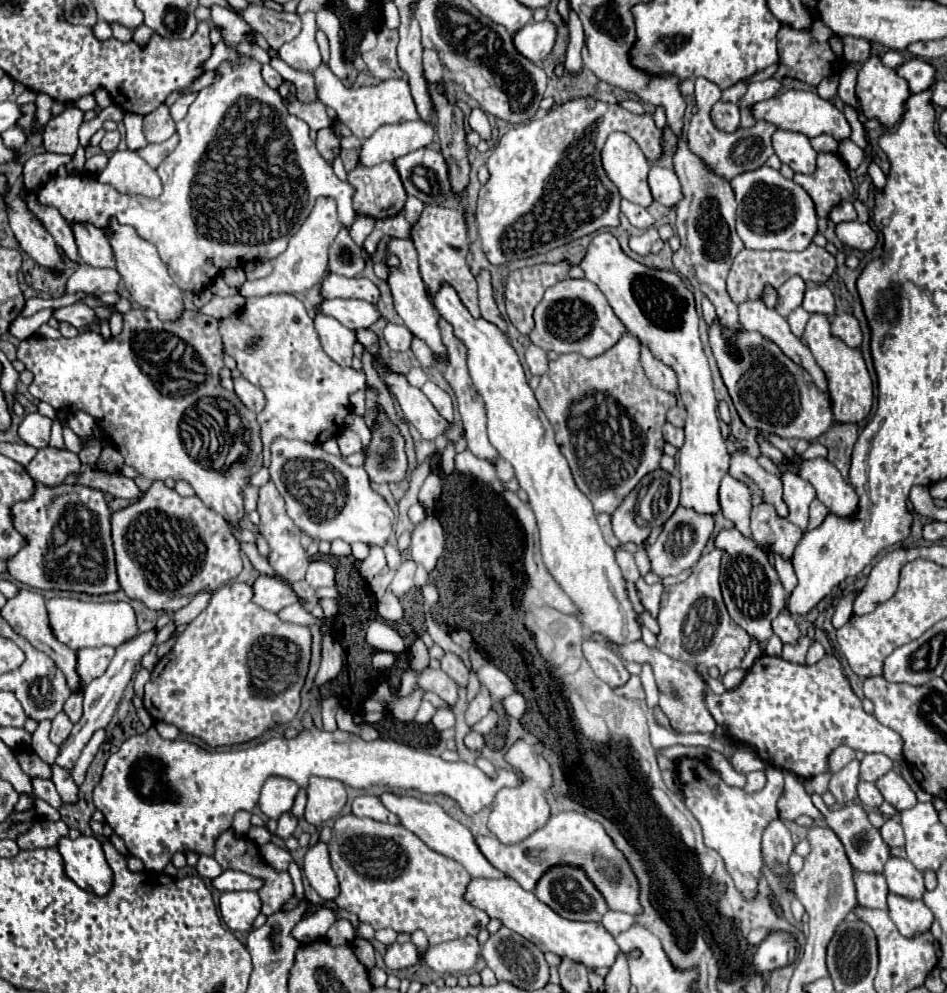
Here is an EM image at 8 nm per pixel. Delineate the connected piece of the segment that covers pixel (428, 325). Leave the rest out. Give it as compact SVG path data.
M392 238L388 242L388 254L396 254L400 258L400 262L402 262L400 268L390 268L390 278L388 278L392 296L394 296L396 312L400 314L404 324L414 332L414 336L424 340L428 344L428 348L436 354L436 358L444 360L448 352L446 352L446 346L442 344L442 334L440 334L440 326L438 326L438 314L432 308L430 300L426 298L426 286L424 286L420 270L418 270L418 254L416 254L416 248L414 248L414 242L410 238L404 238L404 240Z

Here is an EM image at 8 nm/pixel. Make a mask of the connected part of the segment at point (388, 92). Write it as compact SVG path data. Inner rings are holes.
M320 66L314 72L314 80L316 80L316 92L318 92L318 100L328 106L334 108L338 114L338 120L342 124L346 124L352 134L356 138L360 138L362 142L366 138L370 138L376 128L384 126L384 124L398 124L398 122L406 122L406 120L418 120L418 110L416 104L412 100L410 94L410 86L406 80L384 80L376 86L364 86L358 90L346 88L328 66Z

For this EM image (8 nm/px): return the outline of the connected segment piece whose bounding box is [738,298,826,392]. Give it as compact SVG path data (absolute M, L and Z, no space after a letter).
M754 298L746 300L746 304L738 304L738 314L740 314L740 324L746 330L756 330L766 338L770 338L772 342L776 342L782 348L782 352L788 358L792 358L796 364L806 368L812 374L816 386L822 392L826 392L824 372L818 368L816 360L812 358L812 352L802 344L802 340L790 332L786 318L782 318L776 312L776 308L768 308L762 298Z

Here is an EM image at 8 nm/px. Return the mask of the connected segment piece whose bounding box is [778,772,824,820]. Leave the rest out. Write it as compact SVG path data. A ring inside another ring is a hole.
M784 772L784 794L778 800L778 814L784 820L796 820L798 816L806 814L812 816L814 820L824 820L820 810L812 804L812 798L806 794L804 786L796 780L792 772Z

